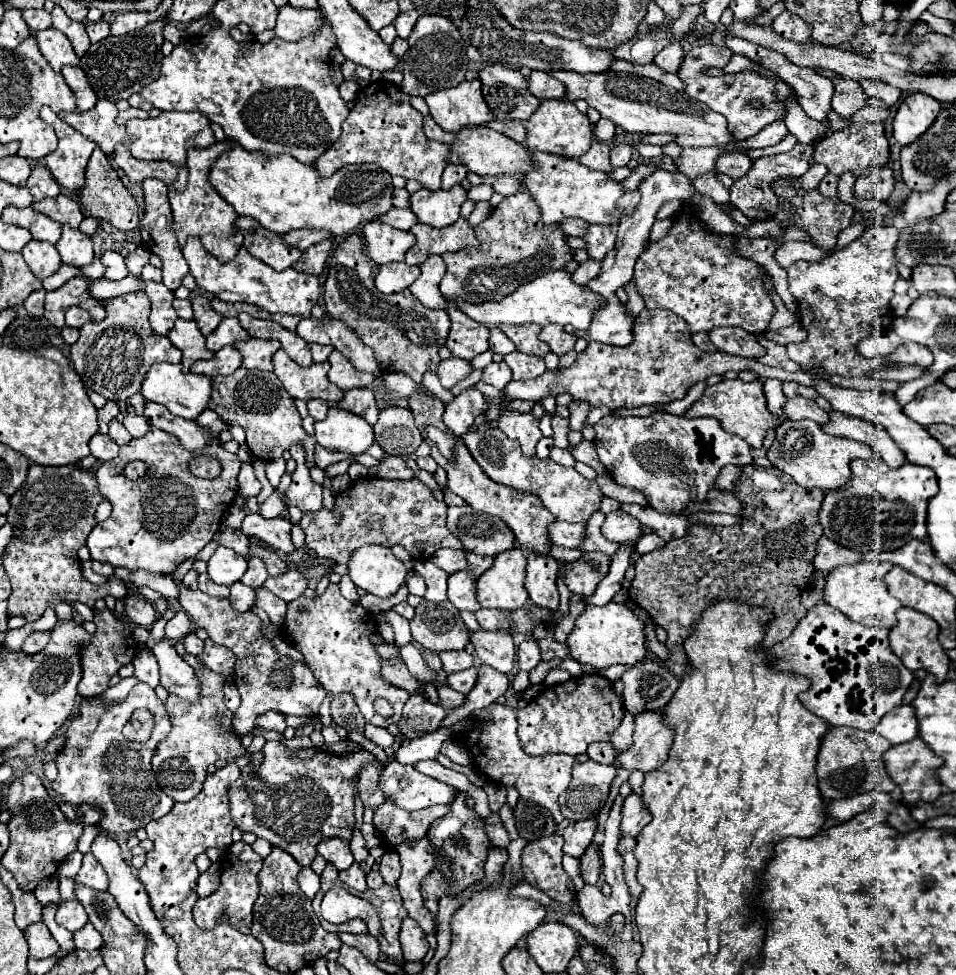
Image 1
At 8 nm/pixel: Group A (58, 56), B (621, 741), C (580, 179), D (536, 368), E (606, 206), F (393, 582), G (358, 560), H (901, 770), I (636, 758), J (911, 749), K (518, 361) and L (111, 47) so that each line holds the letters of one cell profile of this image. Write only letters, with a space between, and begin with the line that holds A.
A
B
C E
D K
F G
H J
I
L

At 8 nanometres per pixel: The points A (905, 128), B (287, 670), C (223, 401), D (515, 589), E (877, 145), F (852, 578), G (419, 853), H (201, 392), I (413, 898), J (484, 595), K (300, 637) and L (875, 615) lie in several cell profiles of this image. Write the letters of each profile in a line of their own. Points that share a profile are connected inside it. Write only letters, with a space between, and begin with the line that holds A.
A
B
C
D J
E
F L
G I
H
K

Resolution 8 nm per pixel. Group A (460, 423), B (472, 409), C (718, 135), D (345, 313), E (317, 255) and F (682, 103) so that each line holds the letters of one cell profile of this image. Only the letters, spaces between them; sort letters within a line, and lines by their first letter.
A B
C F
D
E

